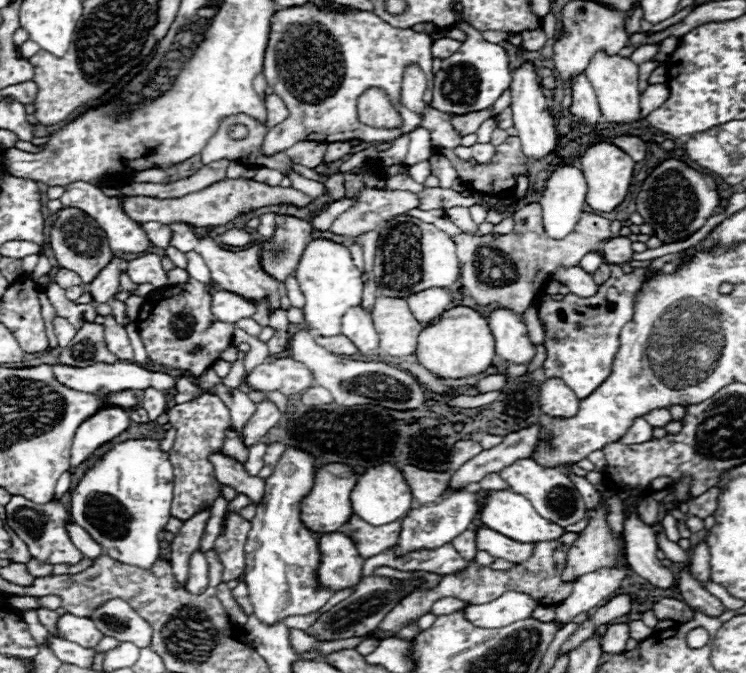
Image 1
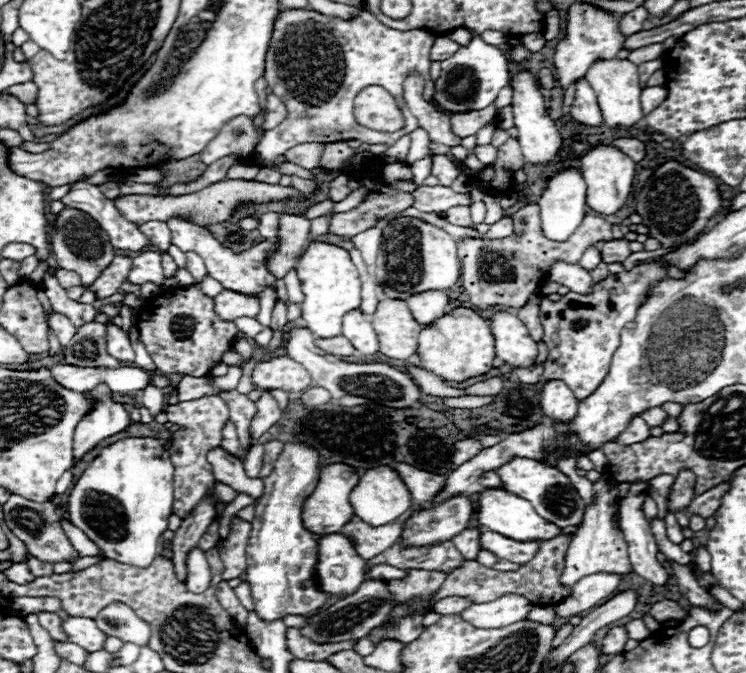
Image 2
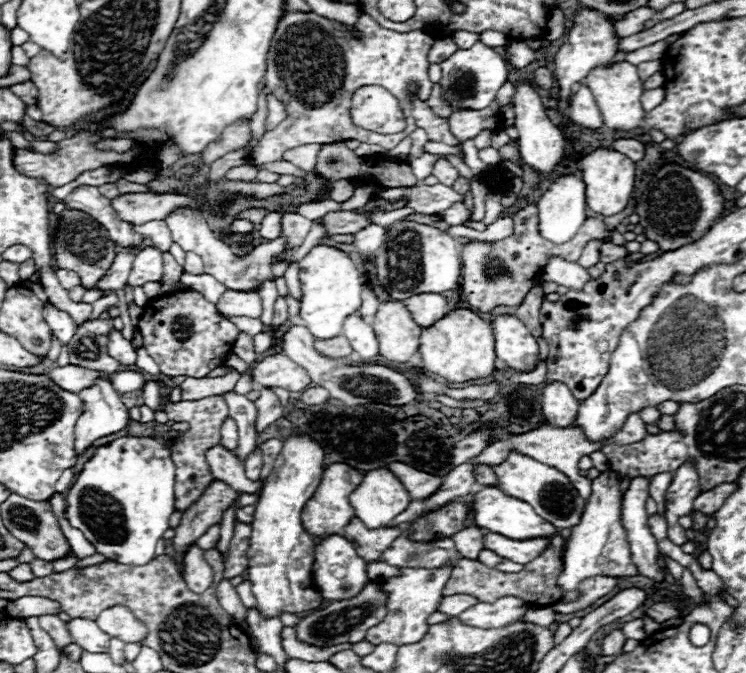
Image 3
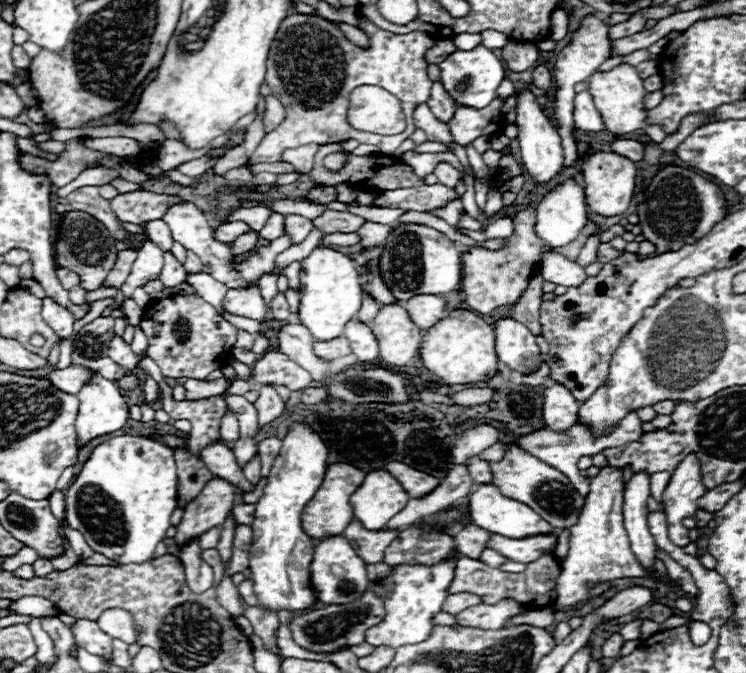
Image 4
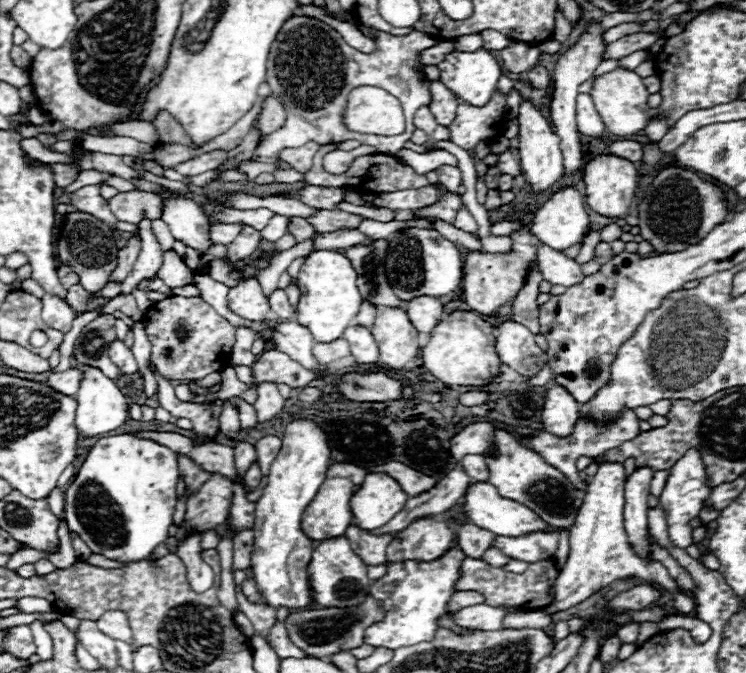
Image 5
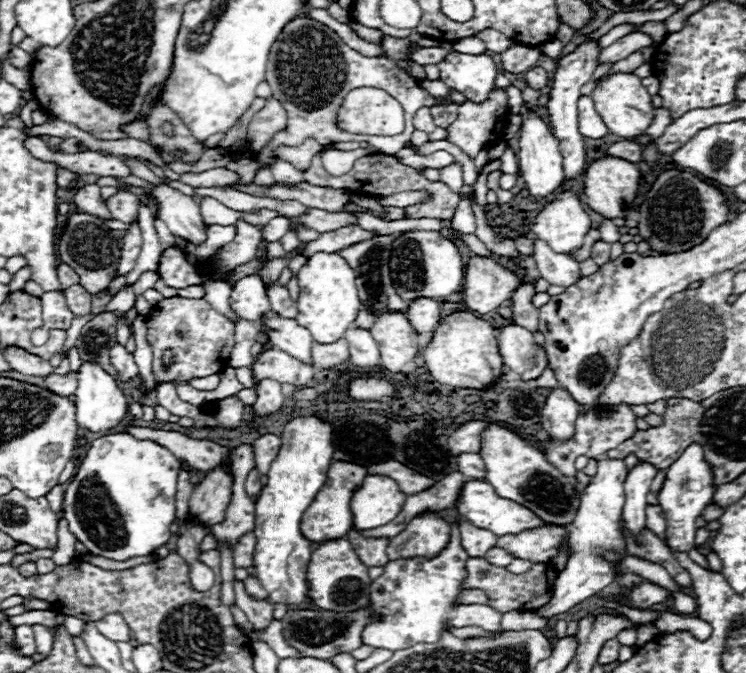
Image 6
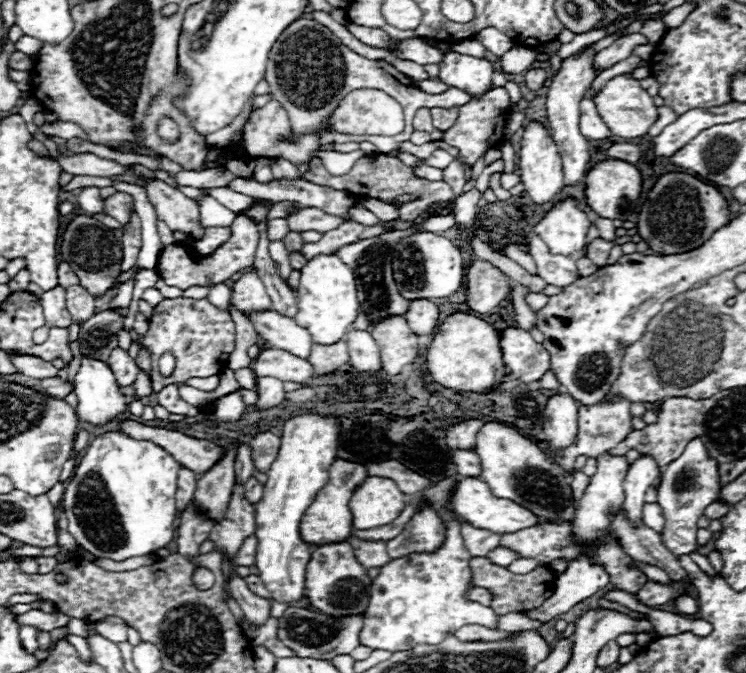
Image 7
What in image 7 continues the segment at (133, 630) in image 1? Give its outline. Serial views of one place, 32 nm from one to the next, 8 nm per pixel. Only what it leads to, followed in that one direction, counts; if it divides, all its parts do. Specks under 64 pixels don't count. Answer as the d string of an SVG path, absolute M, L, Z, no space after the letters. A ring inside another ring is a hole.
M108 616L108 618L100 620L100 622L96 622L96 632L100 636L116 642L116 644L128 640L126 630L128 630L128 624L122 618L118 618L118 616Z

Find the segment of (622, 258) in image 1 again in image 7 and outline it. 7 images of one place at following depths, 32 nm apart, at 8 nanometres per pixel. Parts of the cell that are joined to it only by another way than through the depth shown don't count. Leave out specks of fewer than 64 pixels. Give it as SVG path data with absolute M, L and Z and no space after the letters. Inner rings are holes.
M596 238L596 240L592 240L592 242L586 246L586 256L600 268L600 266L606 264L608 254L610 254L610 250L612 250L614 244L620 244L620 240L608 242L608 240L604 240L604 238Z

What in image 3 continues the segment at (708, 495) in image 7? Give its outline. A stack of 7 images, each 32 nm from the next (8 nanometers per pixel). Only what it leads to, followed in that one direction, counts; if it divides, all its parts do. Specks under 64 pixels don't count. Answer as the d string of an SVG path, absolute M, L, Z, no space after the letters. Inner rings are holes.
M688 460L688 464L682 464L672 478L672 484L666 490L666 522L668 522L668 536L674 544L682 546L686 544L686 530L678 524L680 516L690 516L694 512L694 500L700 496L700 482L696 464Z

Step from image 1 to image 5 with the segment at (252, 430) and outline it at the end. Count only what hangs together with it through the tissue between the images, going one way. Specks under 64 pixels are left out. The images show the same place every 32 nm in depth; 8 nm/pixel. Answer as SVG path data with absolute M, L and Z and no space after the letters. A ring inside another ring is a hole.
M264 382L264 384L258 384L256 390L258 390L258 400L254 402L254 408L256 408L256 414L258 414L260 422L270 420L278 412L282 412L284 398L278 392L278 384Z

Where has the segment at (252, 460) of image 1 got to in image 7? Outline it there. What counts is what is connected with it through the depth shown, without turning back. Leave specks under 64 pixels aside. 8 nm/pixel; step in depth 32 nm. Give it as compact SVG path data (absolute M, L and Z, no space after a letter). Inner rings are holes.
M252 476L250 480L248 480L248 484L244 486L244 496L246 496L246 500L250 502L250 504L258 504L260 500L262 500L262 492L264 492L264 488L262 488L262 484Z

